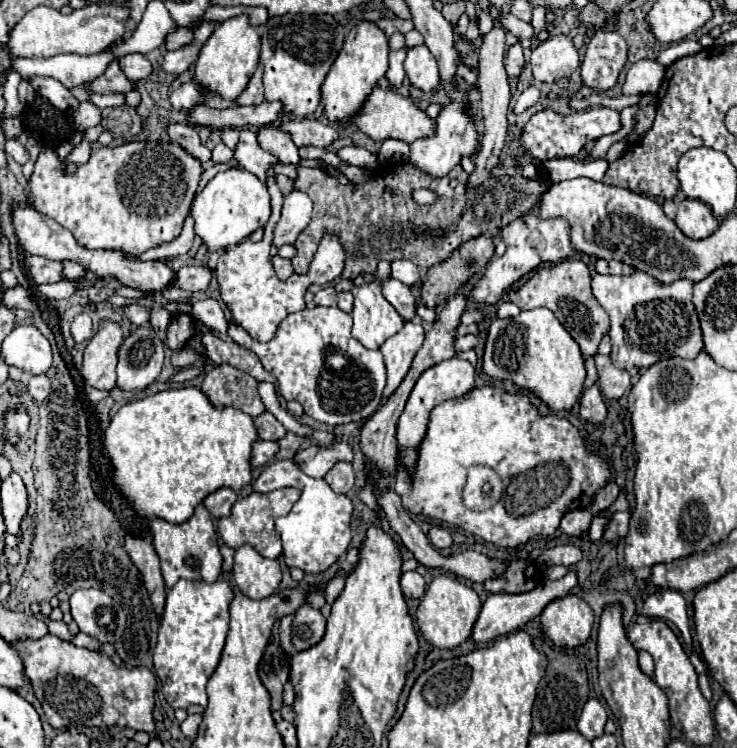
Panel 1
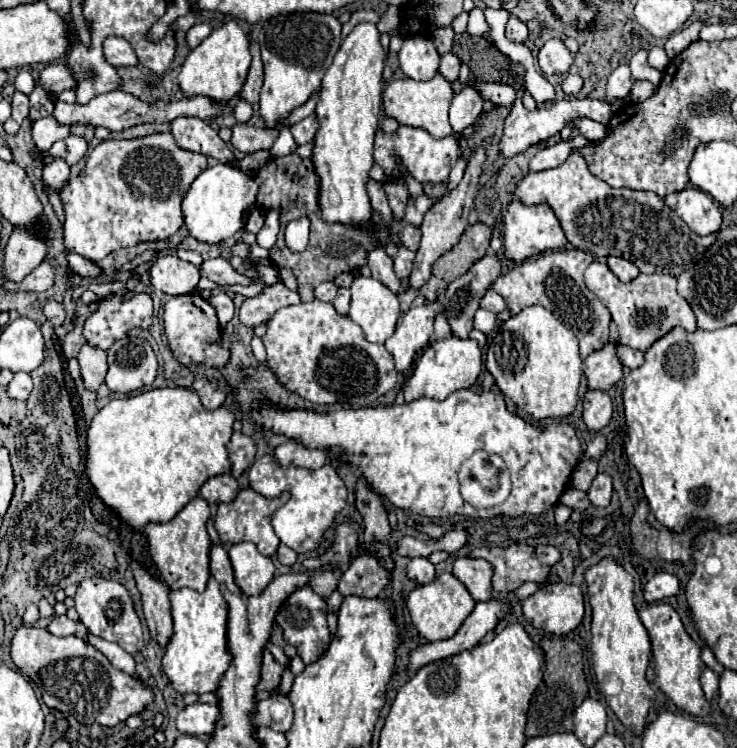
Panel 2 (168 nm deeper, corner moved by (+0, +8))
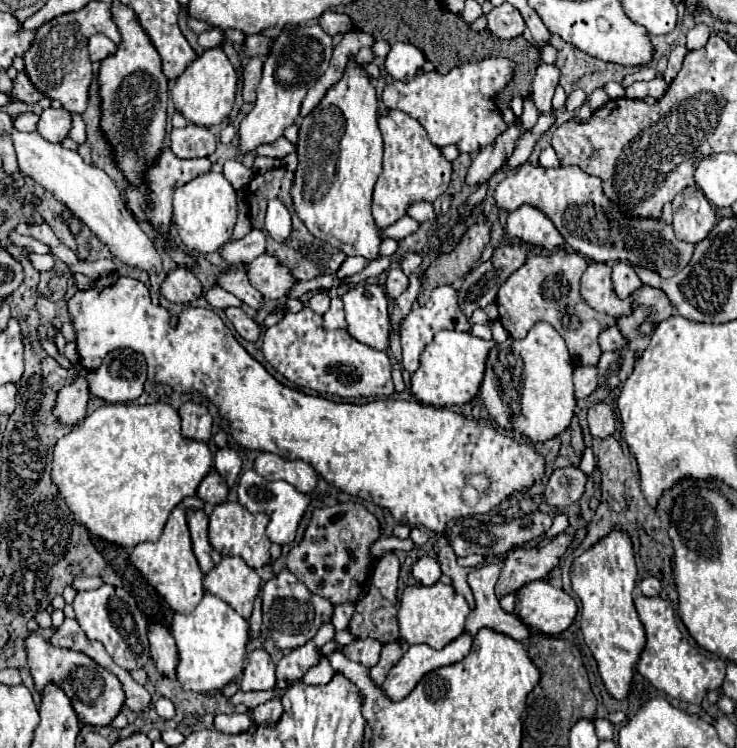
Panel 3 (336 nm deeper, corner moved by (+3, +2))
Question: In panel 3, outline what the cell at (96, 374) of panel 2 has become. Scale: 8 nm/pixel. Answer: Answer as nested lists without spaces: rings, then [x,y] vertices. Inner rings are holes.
[[[79,376],[73,384],[61,388],[57,392],[57,400],[53,406],[53,416],[61,426],[77,426],[85,420],[89,400],[89,388],[85,376]]]

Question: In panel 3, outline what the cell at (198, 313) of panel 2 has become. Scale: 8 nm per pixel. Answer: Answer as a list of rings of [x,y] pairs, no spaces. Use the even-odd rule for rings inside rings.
[[[113,272],[97,278],[91,288],[77,290],[67,300],[67,310],[77,332],[75,344],[83,368],[99,368],[103,356],[115,348],[131,348],[141,352],[147,360],[149,382],[171,386],[179,394],[199,392],[203,398],[213,402],[219,410],[219,416],[229,422],[231,434],[239,446],[273,452],[289,460],[303,460],[311,464],[313,470],[337,490],[387,508],[401,524],[417,528],[423,526],[431,532],[445,532],[451,520],[467,514],[485,514],[511,492],[525,490],[543,476],[545,458],[529,446],[517,444],[509,436],[497,434],[491,422],[471,420],[449,408],[433,408],[421,402],[387,398],[367,404],[347,404],[287,388],[275,380],[265,370],[265,366],[235,340],[231,330],[213,310],[189,306],[183,310],[177,326],[171,326],[168,310],[161,305],[154,305],[145,284],[131,276]],[[473,474],[485,474],[489,478],[489,488],[485,496],[479,498],[477,506],[467,506],[461,498],[461,490],[467,484],[467,476]]]

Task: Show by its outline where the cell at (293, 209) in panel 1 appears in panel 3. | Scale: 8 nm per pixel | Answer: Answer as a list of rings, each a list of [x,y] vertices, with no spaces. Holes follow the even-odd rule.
[[[251,230],[245,238],[225,242],[221,248],[221,258],[231,266],[249,264],[263,252],[265,252],[265,232]]]

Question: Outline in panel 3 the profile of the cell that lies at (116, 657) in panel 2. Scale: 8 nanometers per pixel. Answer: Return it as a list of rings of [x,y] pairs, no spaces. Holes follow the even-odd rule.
[[[160,698],[154,703],[154,708],[157,714],[164,719],[171,719],[175,716],[174,704],[166,698]]]

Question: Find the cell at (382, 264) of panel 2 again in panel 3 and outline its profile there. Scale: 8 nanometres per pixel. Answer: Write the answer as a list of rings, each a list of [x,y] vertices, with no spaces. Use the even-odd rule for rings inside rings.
[[[349,62],[343,78],[331,86],[319,106],[301,120],[297,156],[299,164],[291,198],[307,230],[347,256],[375,260],[381,240],[371,216],[371,196],[377,176],[381,174],[383,138],[377,126],[375,88],[365,68]]]

